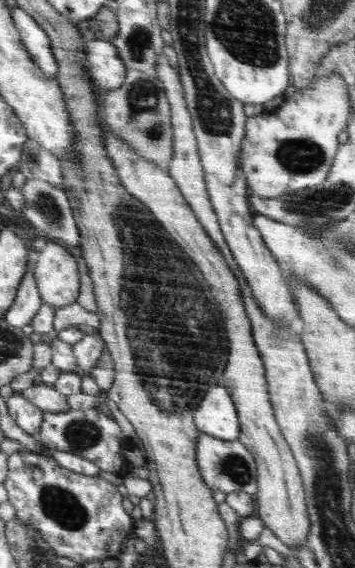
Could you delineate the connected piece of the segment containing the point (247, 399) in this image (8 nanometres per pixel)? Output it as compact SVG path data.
M100 97L100 101L98 101L100 102L100 126L105 138L106 151L109 154L110 161L113 162L114 169L118 171L118 178L121 179L122 186L130 194L134 195L134 198L142 202L144 206L149 207L153 217L164 226L170 237L174 239L174 242L177 242L178 246L196 262L201 273L205 276L205 280L213 287L214 297L218 299L218 307L222 307L222 317L226 317L226 329L231 341L231 348L229 363L225 373L223 373L221 385L230 391L230 395L237 406L241 422L241 435L238 436L237 440L241 441L256 459L258 481L256 492L258 511L256 516L288 549L293 549L297 545L308 544L307 539L309 539L308 533L311 531L311 521L309 520L304 482L301 480L300 469L296 459L293 457L293 451L281 433L281 428L277 424L277 416L273 413L272 399L269 397L268 375L265 373L265 364L262 361L260 350L253 340L253 323L250 322L250 317L246 314L246 307L244 307L244 301L242 301L241 297L240 283L233 270L225 262L225 255L222 255L222 251L218 250L217 245L214 245L213 239L206 234L204 226L198 222L197 215L194 214L192 207L186 202L180 187L174 182L172 175L148 158L135 154L130 144L127 144L121 137L109 130L103 113L104 101L102 101L102 98L104 97Z

